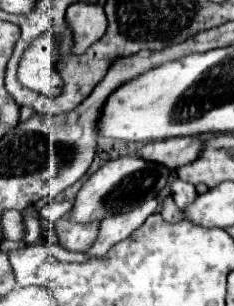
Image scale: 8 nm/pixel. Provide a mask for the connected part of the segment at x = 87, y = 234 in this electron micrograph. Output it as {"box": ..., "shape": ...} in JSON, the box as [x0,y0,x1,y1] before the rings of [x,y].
{"box":[57,218,99,250],"shape":[[[61,218],[57,224],[59,230],[59,242],[69,248],[69,250],[87,250],[95,236],[97,236],[97,228],[99,222],[91,222],[91,224],[71,224],[65,218]]]}

